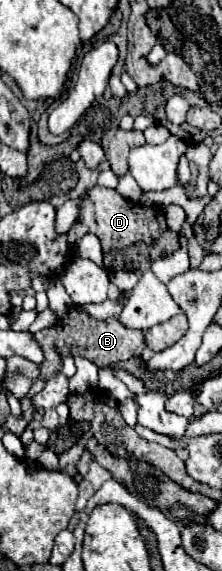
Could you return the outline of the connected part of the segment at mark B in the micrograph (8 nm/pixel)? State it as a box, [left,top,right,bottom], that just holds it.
[30,307,146,395]

